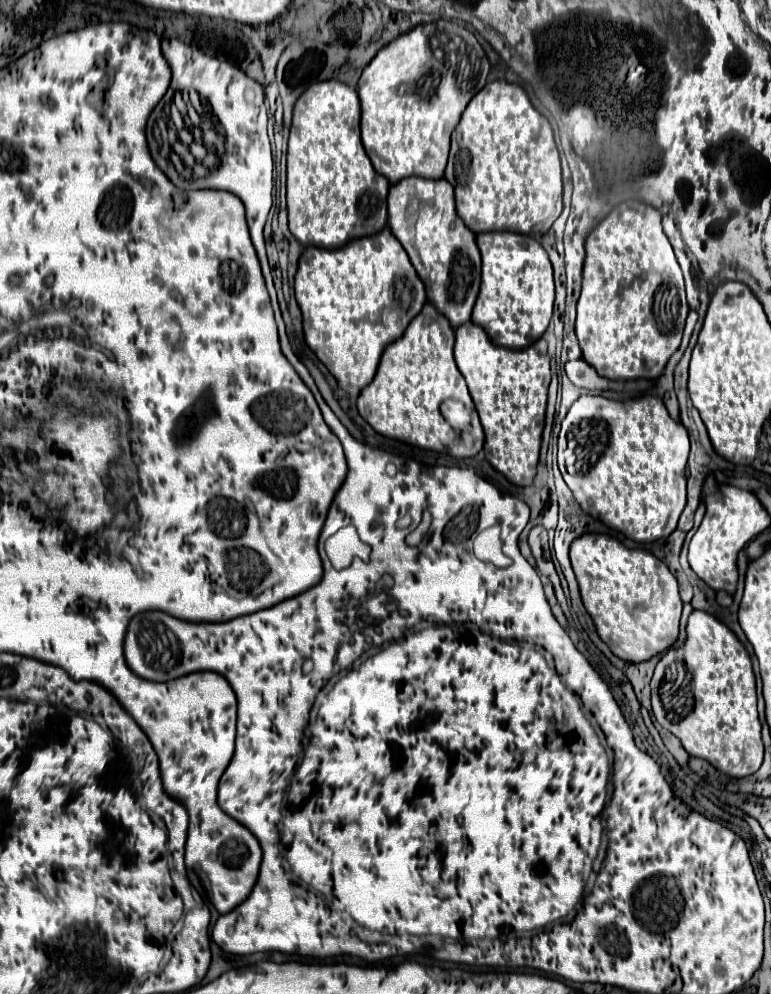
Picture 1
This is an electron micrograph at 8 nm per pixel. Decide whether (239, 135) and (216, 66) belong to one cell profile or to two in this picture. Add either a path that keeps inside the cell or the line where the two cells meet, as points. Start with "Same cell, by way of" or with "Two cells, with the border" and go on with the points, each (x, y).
Same cell, by way of (238, 135), (211, 75)

